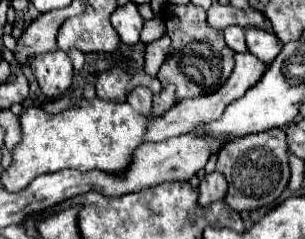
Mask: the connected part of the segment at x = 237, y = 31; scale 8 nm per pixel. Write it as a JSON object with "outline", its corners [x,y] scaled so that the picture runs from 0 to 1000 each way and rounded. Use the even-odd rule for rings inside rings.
{"outline":[[[751,109],[751,117],[738,117],[738,176],[770,218],[810,218],[803,117],[797,109]]]}

